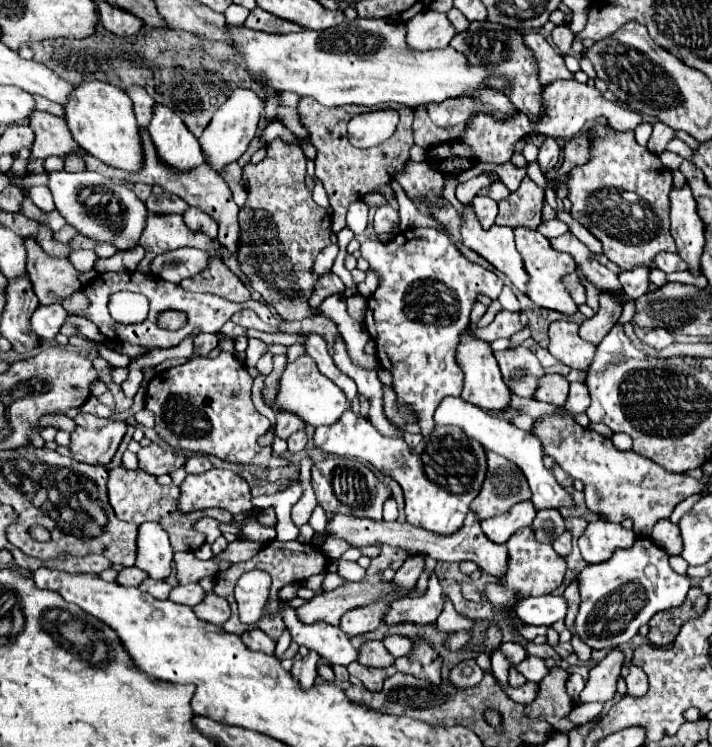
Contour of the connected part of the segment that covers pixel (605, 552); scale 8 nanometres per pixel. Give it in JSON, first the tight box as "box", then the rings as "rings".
{"box":[578,520,636,564],"rings":[[[592,520],[588,522],[584,534],[578,538],[578,546],[582,552],[582,558],[588,564],[598,564],[610,558],[612,550],[626,548],[634,544],[636,534],[632,530],[622,528],[620,524],[604,522],[604,520]]]}

